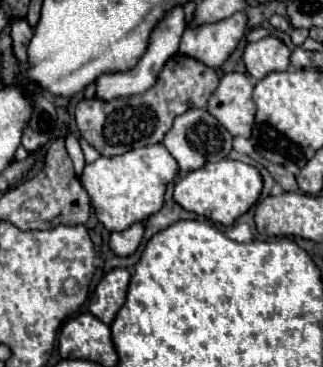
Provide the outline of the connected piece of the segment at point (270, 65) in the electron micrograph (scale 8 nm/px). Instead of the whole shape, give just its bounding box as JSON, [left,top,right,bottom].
[244,35,290,79]

